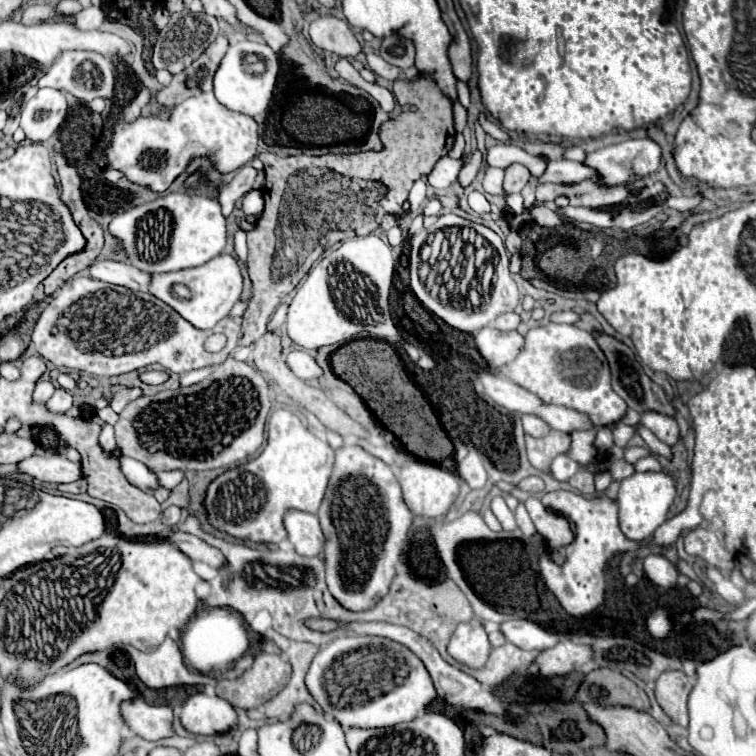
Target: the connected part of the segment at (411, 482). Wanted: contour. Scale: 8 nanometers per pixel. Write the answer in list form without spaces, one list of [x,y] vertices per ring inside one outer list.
[[[411,461],[399,471],[403,501],[417,517],[443,517],[459,495],[459,477],[431,463]]]

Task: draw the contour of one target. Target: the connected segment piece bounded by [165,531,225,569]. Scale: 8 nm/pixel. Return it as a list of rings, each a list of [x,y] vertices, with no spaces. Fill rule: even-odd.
[[[171,531],[165,539],[171,541],[177,549],[181,549],[187,557],[197,559],[197,561],[203,561],[203,563],[207,563],[207,565],[211,565],[215,569],[221,567],[223,561],[225,561],[219,549],[203,543],[201,539],[197,539],[193,535],[187,535],[187,533],[181,533],[181,531]]]

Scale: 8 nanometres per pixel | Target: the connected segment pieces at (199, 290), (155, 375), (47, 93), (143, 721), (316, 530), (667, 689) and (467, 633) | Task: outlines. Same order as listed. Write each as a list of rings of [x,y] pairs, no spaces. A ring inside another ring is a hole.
[[[223,253],[223,255],[213,257],[213,261],[207,261],[201,267],[153,275],[153,283],[149,291],[161,301],[165,301],[169,307],[173,307],[193,327],[211,329],[223,317],[227,317],[231,307],[239,301],[241,291],[243,291],[243,277],[241,277],[241,269],[235,257]]]
[[[143,371],[139,375],[139,379],[143,383],[147,383],[147,385],[161,385],[161,383],[165,383],[169,379],[169,375],[165,371]]]
[[[51,88],[39,89],[37,95],[21,107],[21,129],[27,139],[35,143],[43,143],[55,135],[69,109],[65,89]]]
[[[137,697],[133,703],[123,703],[121,713],[127,727],[147,741],[159,741],[175,735],[173,709],[167,705],[149,705]]]
[[[287,511],[285,515],[287,539],[295,545],[295,551],[305,557],[317,557],[325,549],[325,535],[313,513]]]
[[[665,671],[659,679],[655,679],[655,697],[661,709],[681,727],[687,727],[687,699],[689,689],[693,689],[693,681],[683,671]]]
[[[473,621],[461,623],[455,629],[455,633],[447,645],[447,653],[455,661],[459,661],[471,669],[485,667],[487,657],[489,657],[489,639],[487,639],[483,625],[473,623]]]

